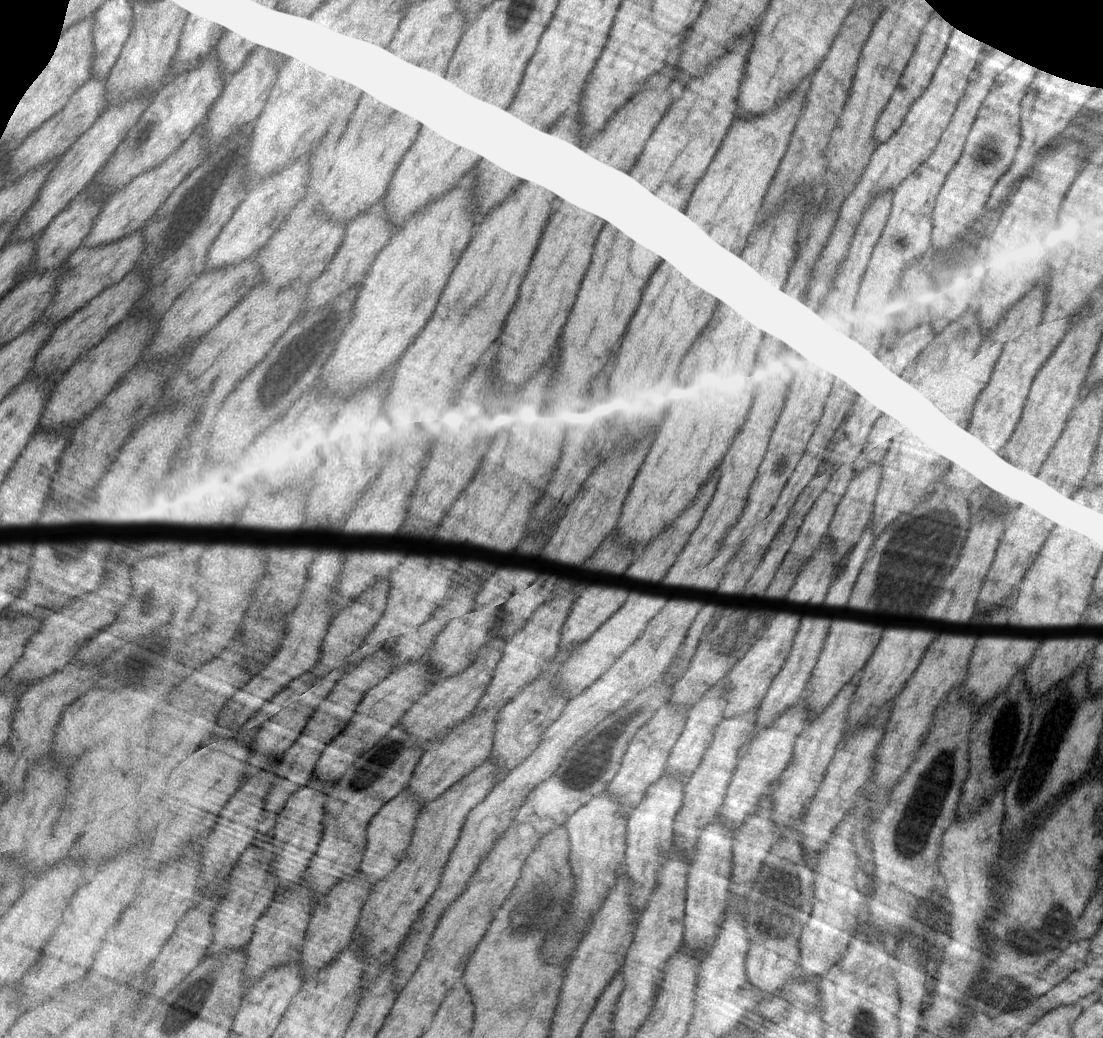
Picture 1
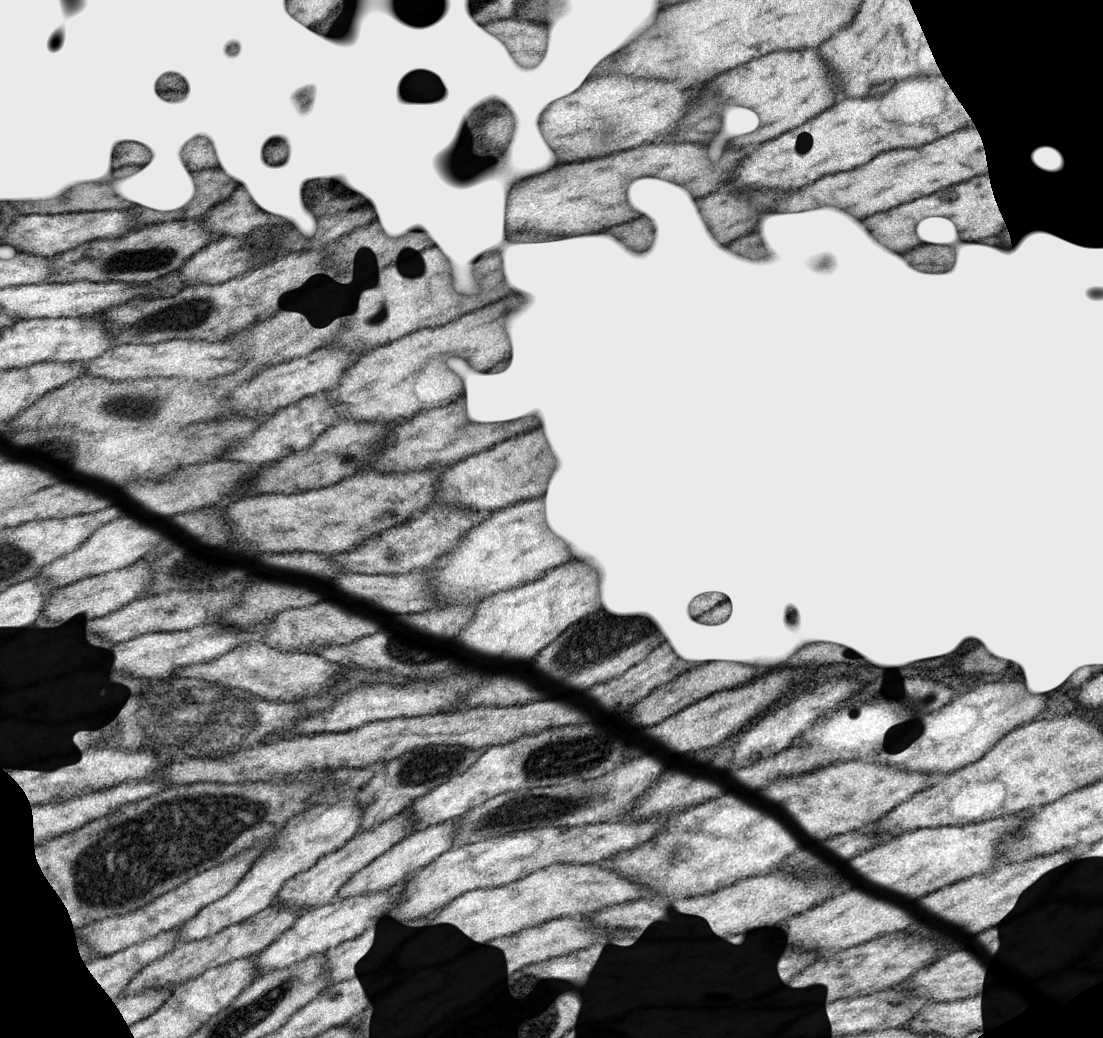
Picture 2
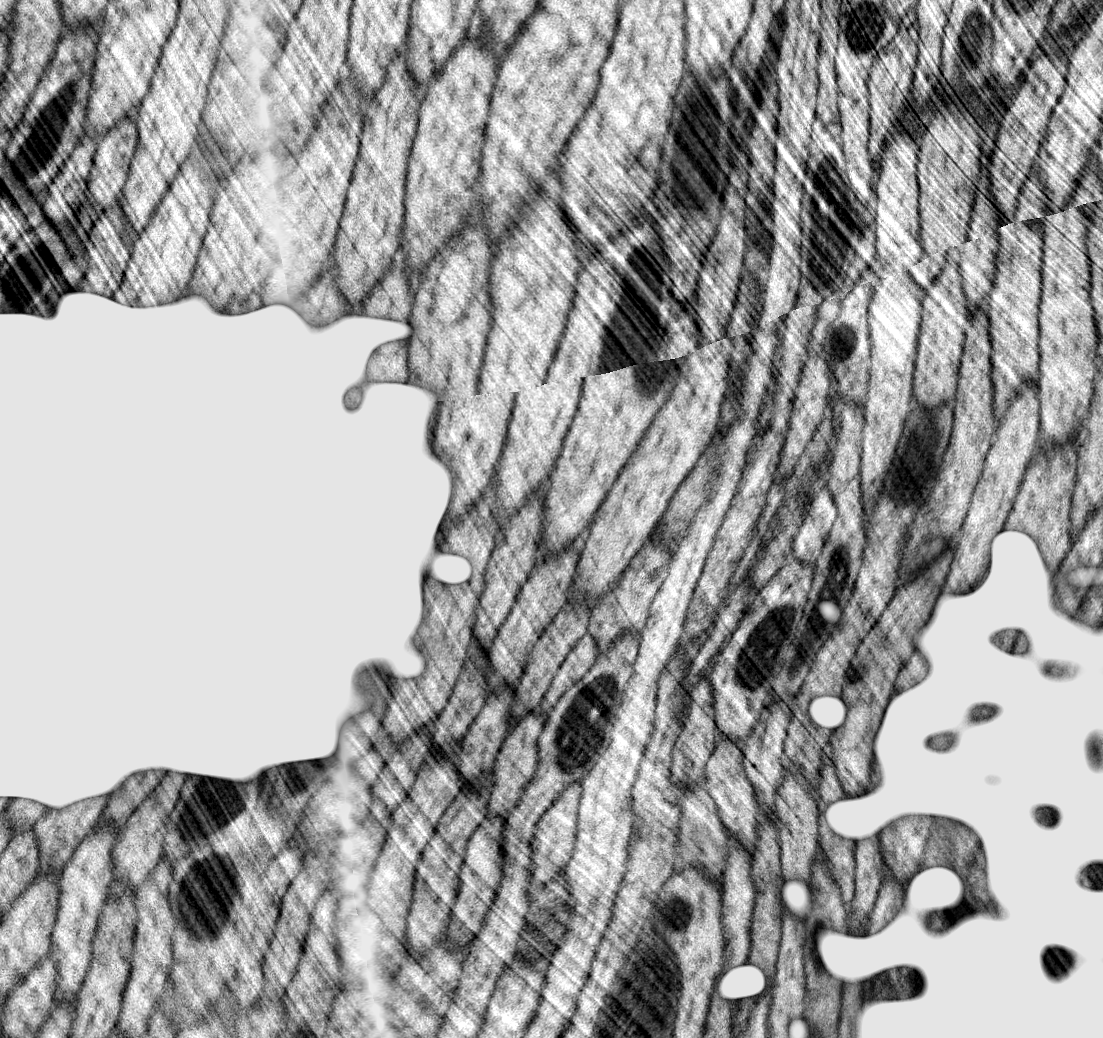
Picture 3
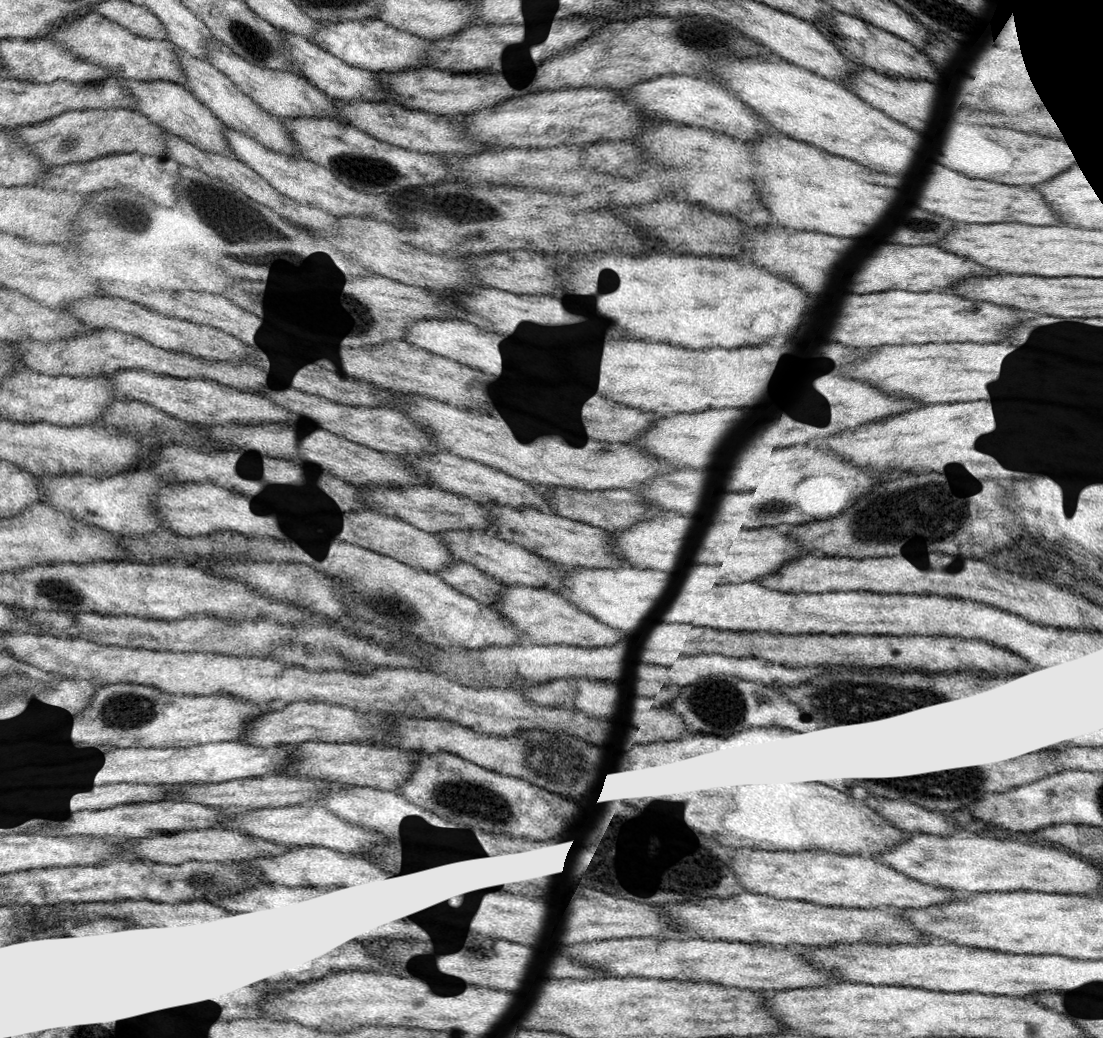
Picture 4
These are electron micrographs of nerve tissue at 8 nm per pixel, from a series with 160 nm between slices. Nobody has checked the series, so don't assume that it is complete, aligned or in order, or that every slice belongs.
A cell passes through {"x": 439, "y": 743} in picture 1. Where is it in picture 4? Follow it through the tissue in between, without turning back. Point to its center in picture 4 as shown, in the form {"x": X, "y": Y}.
{"x": 200, "y": 510}

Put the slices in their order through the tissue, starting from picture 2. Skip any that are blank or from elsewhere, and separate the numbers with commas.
2, 3, 4, 1

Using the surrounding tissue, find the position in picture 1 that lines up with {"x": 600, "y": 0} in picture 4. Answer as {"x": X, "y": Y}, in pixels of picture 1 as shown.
{"x": 77, "y": 290}

